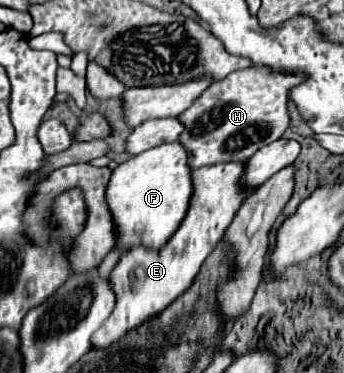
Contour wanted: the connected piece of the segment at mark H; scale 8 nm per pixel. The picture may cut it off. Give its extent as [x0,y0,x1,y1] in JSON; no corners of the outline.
[178,65,304,167]

